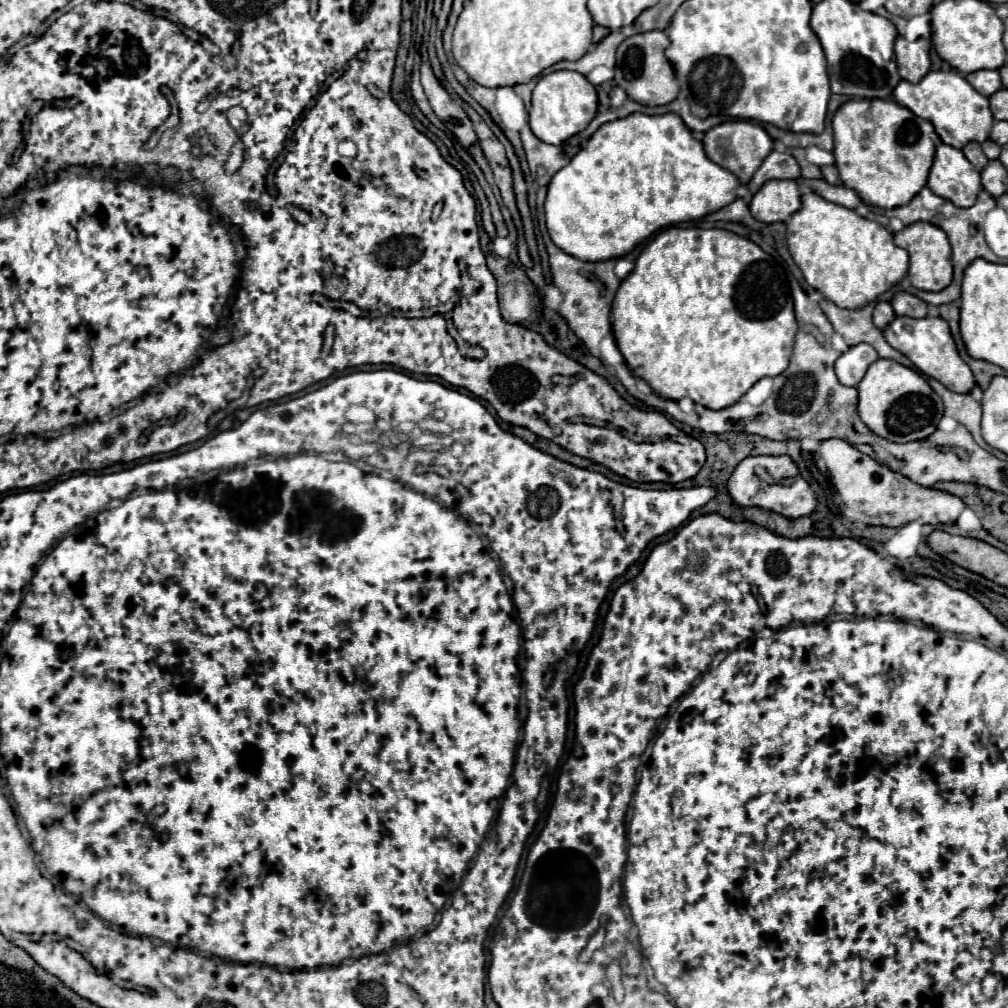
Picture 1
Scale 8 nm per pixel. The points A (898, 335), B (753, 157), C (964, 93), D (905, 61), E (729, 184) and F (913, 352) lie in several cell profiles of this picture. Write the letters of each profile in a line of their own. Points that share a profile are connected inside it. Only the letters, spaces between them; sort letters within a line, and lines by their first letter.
A F
B
C
D
E

